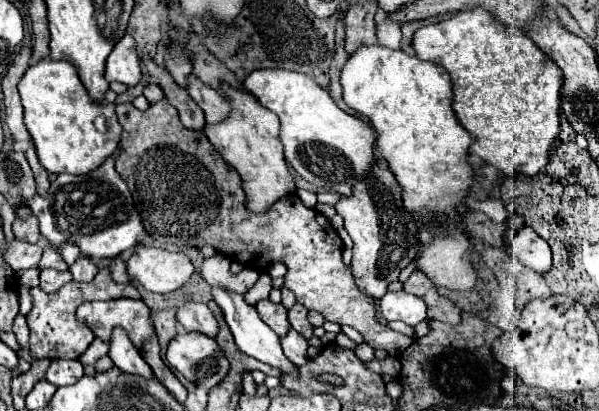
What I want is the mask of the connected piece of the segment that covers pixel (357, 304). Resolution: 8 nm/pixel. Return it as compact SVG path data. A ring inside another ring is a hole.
M166 98L152 104L144 112L134 108L132 104L118 104L116 116L122 126L122 136L120 136L122 150L116 156L116 172L122 176L122 180L126 180L134 196L134 202L138 204L138 212L142 212L142 222L146 224L146 232L150 234L150 238L158 242L174 244L178 248L184 248L184 246L198 248L198 246L210 244L220 254L242 264L244 268L256 270L258 274L268 272L270 264L282 262L288 268L284 276L284 286L296 294L298 304L306 306L308 310L320 312L330 322L348 324L356 328L362 334L366 344L370 344L374 350L384 348L390 356L398 356L406 346L414 342L412 338L402 336L382 326L376 320L374 298L366 296L356 286L352 270L342 262L344 244L323 214L314 208L306 208L296 194L282 196L264 214L254 214L252 210L248 210L240 174L218 156L218 152L212 148L204 132L190 132L188 128L182 126L178 118L178 110L170 106Z

